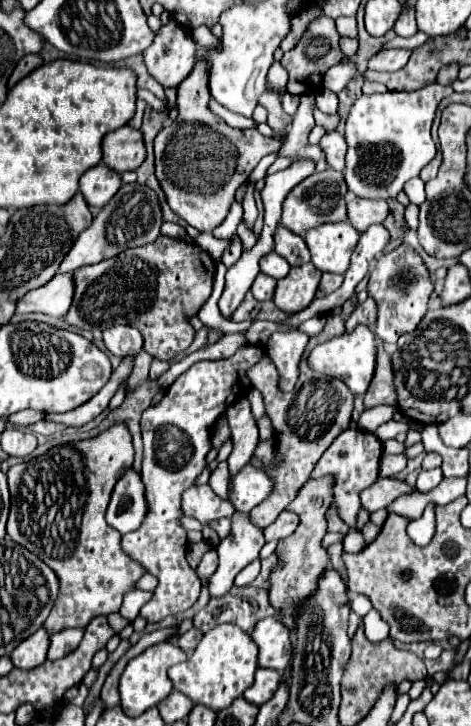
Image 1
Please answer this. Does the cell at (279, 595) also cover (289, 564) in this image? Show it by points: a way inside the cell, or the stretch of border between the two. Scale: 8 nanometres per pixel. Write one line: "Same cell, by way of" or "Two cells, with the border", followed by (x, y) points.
Same cell, by way of (278, 580)

